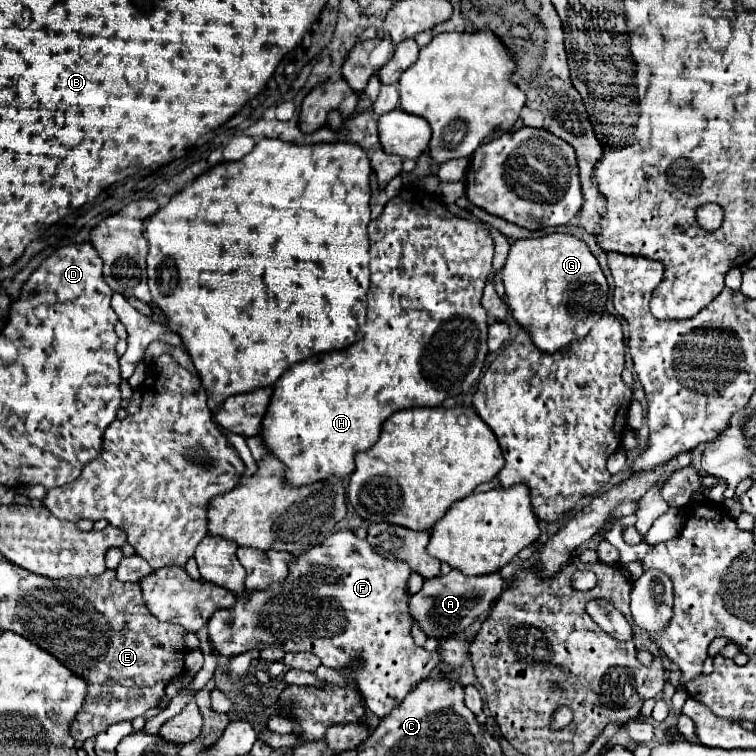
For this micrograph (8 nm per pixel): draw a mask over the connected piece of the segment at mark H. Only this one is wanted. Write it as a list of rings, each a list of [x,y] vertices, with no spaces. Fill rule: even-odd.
[[[404,191],[402,195],[390,199],[382,211],[382,215],[376,221],[370,221],[368,225],[368,239],[370,239],[370,289],[368,289],[368,313],[366,313],[366,333],[360,341],[354,345],[342,349],[342,351],[330,351],[320,353],[318,357],[310,357],[308,361],[302,361],[298,365],[292,365],[276,383],[272,401],[268,405],[266,417],[262,419],[262,443],[264,447],[284,463],[284,481],[288,485],[312,485],[316,481],[326,481],[332,475],[346,477],[354,471],[354,455],[360,451],[368,451],[380,435],[382,423],[396,411],[408,409],[408,407],[438,407],[444,399],[456,397],[462,393],[468,393],[474,383],[480,379],[484,357],[488,355],[486,349],[486,333],[488,333],[488,321],[486,313],[482,313],[482,289],[486,283],[486,277],[492,269],[492,255],[494,255],[494,241],[490,231],[484,225],[478,225],[470,219],[462,219],[452,215],[448,209],[444,209],[434,197],[426,193],[412,193]]]

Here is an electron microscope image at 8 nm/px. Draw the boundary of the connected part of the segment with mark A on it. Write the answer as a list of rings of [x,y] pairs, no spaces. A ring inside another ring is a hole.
[[[452,569],[448,575],[434,577],[430,581],[424,581],[424,587],[420,593],[412,595],[408,605],[414,619],[418,619],[422,631],[428,637],[448,637],[450,633],[458,629],[468,629],[476,621],[480,621],[484,615],[490,613],[492,603],[498,599],[498,595],[504,589],[504,579],[500,573],[490,573],[482,577],[466,577]]]

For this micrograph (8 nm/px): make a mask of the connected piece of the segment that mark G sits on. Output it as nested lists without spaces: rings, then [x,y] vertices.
[[[552,233],[546,237],[536,239],[522,239],[510,247],[506,265],[502,267],[504,279],[504,303],[510,307],[514,321],[530,335],[534,345],[542,353],[556,353],[560,347],[586,337],[592,325],[604,315],[606,299],[608,299],[608,283],[606,277],[590,253],[584,241],[566,235],[566,233]]]

